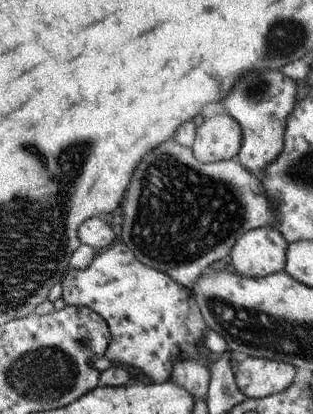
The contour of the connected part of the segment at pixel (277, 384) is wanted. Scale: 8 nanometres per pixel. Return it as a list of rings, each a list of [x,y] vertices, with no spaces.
[[[249,356],[237,362],[234,372],[235,385],[246,398],[264,398],[285,391],[295,375],[292,365]]]

